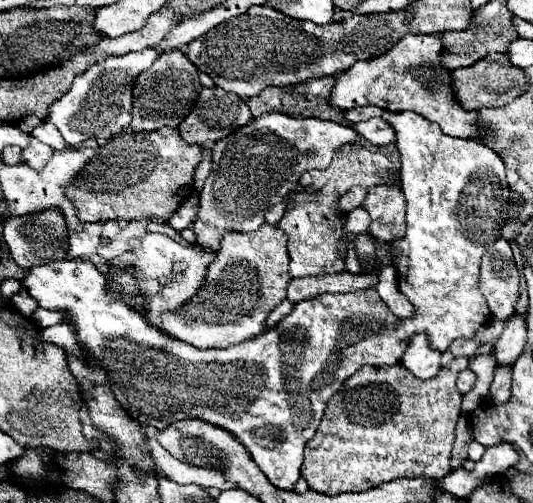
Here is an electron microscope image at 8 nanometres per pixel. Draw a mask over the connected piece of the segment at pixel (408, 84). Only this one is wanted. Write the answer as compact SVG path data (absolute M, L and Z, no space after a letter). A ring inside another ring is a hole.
M404 35L390 51L368 61L356 61L348 71L336 77L330 93L330 105L348 111L362 105L376 105L384 111L416 111L428 121L436 121L450 137L476 137L476 111L464 111L452 89L452 73L442 65L440 35Z

